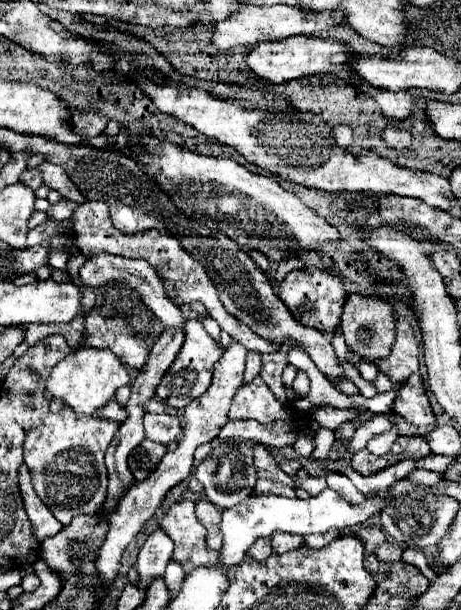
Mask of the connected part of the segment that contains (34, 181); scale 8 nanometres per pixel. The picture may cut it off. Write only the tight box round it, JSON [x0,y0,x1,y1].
[19,168,43,190]

